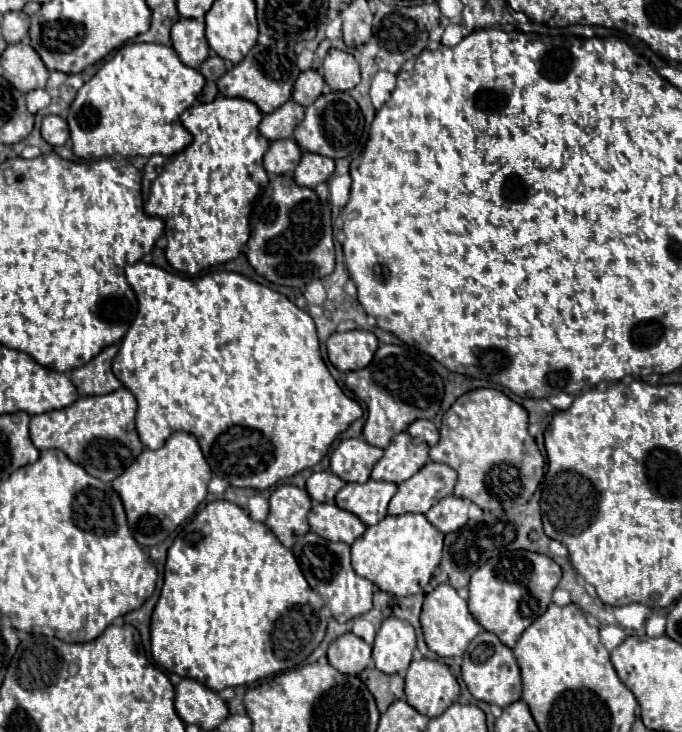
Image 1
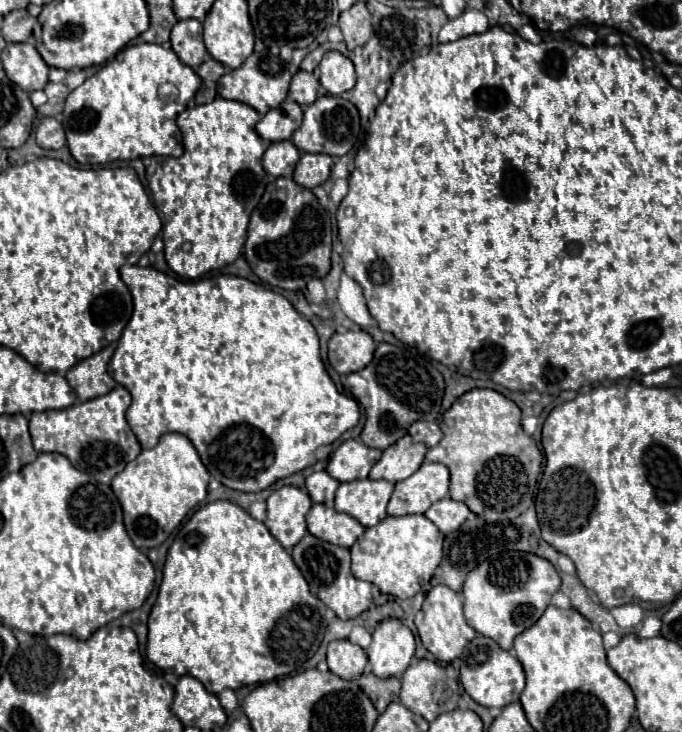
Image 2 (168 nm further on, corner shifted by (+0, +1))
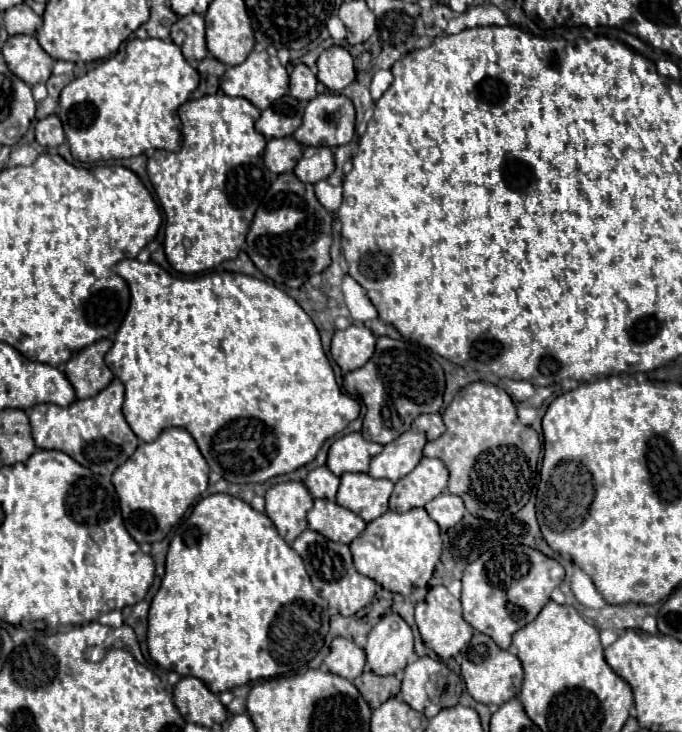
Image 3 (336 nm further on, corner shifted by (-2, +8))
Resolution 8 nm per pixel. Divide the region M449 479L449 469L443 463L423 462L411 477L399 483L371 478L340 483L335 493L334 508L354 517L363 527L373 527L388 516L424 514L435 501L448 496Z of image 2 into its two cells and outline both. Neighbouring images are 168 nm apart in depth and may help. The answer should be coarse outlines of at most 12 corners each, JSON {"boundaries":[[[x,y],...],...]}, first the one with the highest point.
{"boundaries":[[[443,463],[394,484],[388,516],[424,514],[448,496]],[[340,483],[334,508],[373,527],[388,517],[394,484]]]}

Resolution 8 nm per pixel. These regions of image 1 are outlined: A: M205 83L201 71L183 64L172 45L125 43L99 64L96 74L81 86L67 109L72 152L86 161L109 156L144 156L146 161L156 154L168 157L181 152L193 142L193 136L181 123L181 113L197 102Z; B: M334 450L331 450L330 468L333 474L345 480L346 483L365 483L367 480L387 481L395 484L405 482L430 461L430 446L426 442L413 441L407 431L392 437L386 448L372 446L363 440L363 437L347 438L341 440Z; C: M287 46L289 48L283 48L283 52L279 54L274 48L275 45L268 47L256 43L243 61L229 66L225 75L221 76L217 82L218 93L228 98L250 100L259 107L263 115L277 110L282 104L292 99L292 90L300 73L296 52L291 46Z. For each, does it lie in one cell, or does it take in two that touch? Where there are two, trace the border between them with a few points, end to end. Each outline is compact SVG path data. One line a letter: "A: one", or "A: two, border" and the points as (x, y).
A: one
B: two, border (384, 449), (383, 455), (370, 471), (370, 478)
C: one

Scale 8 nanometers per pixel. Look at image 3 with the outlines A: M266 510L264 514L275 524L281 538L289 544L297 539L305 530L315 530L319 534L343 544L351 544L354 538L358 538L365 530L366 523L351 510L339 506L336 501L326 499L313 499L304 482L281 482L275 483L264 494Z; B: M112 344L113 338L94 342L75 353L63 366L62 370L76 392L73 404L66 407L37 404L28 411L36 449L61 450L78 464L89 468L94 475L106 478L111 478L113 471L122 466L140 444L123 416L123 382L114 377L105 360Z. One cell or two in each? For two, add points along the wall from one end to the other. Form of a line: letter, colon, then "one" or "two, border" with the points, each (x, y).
A: two, border (314, 499), (312, 506), (305, 516), (308, 528)
B: two, border (114, 377), (95, 395), (76, 399)

